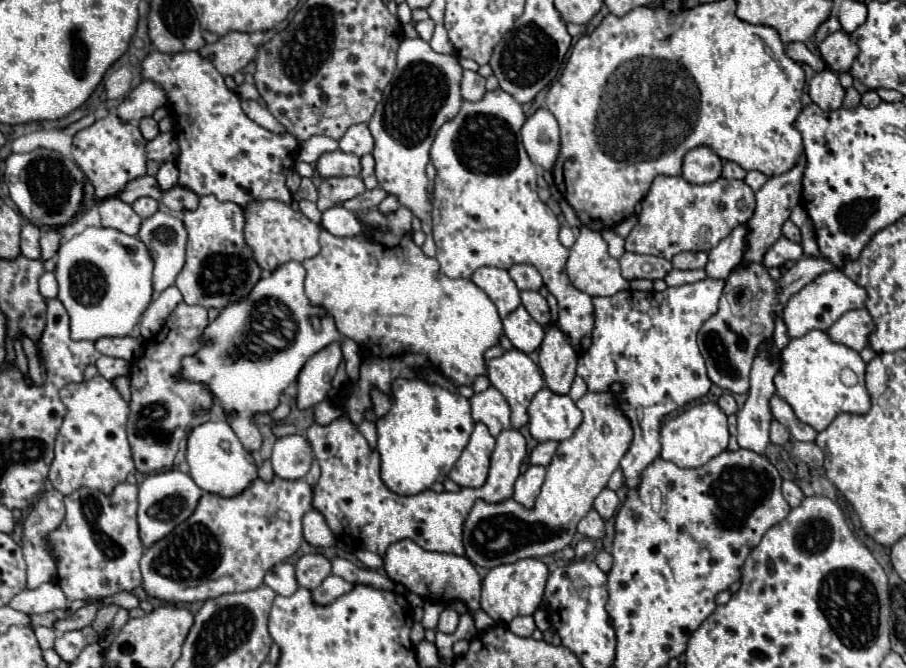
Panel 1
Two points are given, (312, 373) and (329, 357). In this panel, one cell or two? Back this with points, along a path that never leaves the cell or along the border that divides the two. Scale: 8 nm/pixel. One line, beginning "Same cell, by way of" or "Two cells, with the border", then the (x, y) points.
Same cell, by way of (324, 364)

